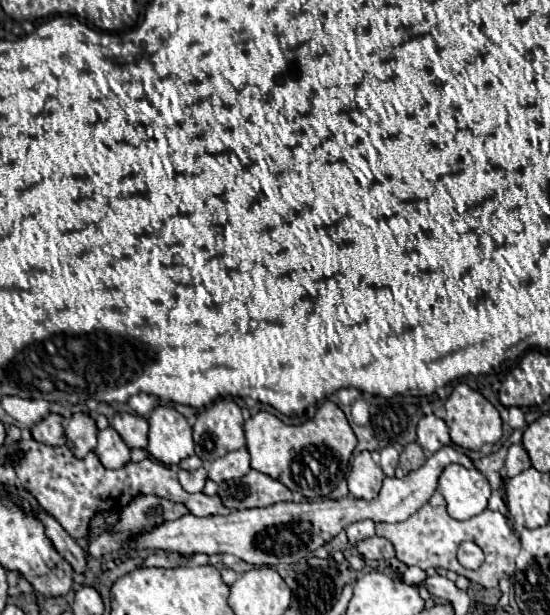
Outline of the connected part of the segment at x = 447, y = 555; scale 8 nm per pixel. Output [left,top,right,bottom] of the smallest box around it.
[376,499,520,587]

